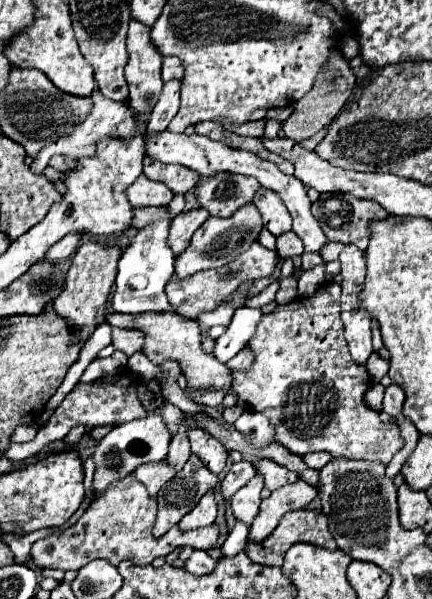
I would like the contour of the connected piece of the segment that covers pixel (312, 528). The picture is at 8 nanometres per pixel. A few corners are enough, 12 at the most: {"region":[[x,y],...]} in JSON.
{"region":[[294,511],[266,543],[248,543],[246,555],[260,565],[282,565],[294,543],[338,549],[328,517]]}

